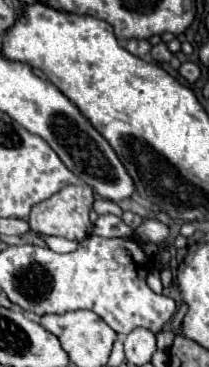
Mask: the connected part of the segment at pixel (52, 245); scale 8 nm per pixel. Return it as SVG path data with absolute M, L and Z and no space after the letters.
M40 236L40 238L54 252L72 252L72 250L78 248L78 242L72 242L72 240L66 240L66 238L58 238L58 236Z

